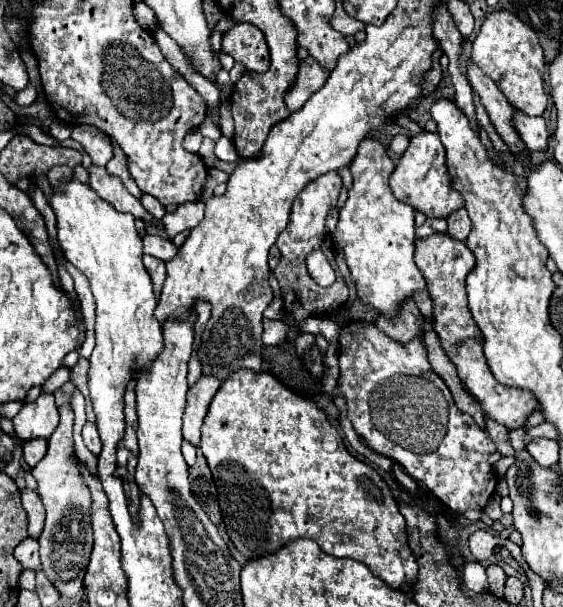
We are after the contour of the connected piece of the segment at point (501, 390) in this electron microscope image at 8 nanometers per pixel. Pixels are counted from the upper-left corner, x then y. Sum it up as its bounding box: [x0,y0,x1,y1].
[414,234,540,430]

